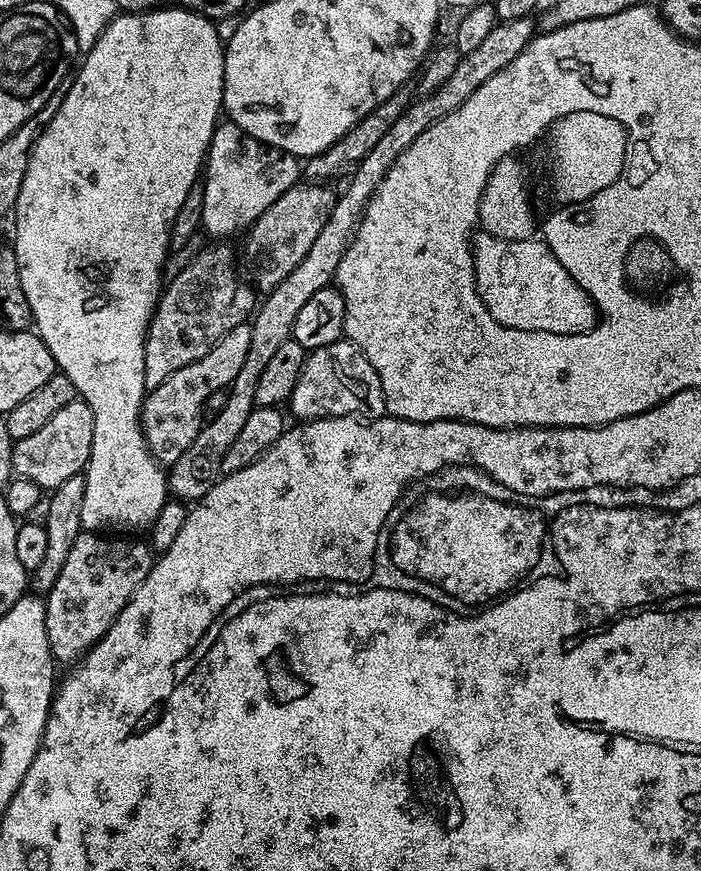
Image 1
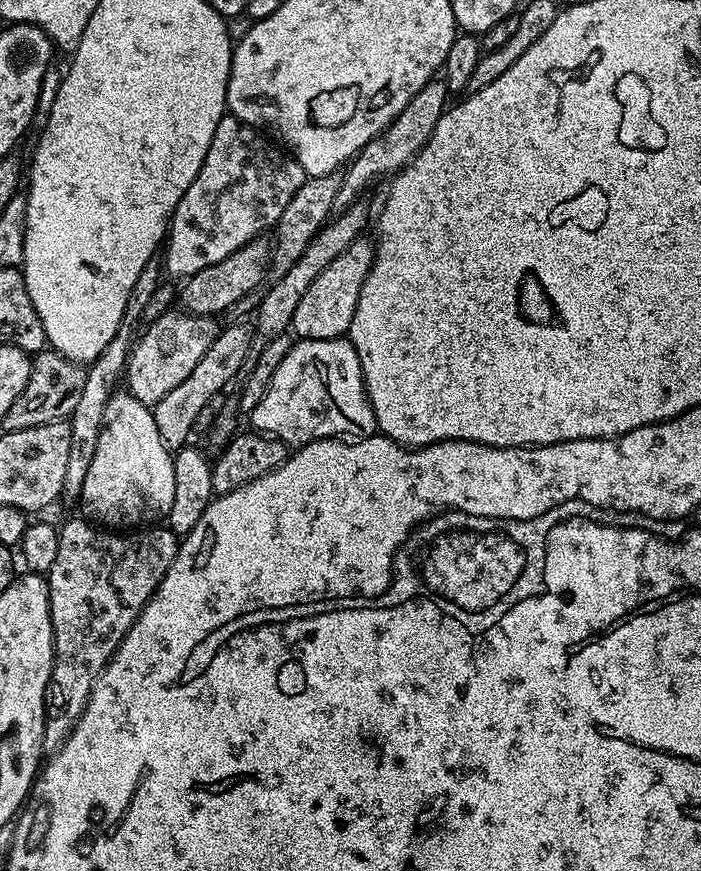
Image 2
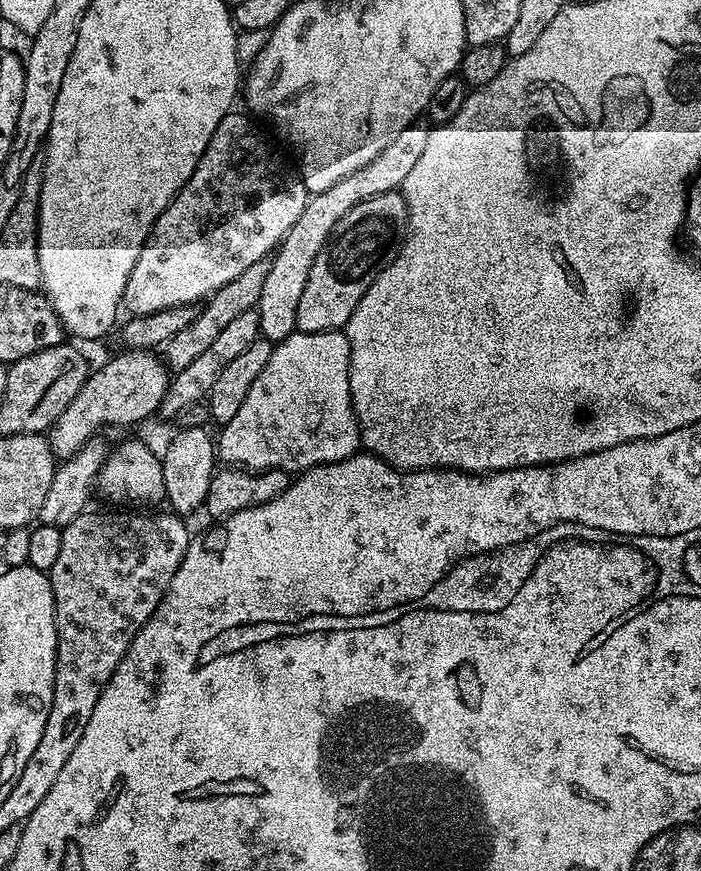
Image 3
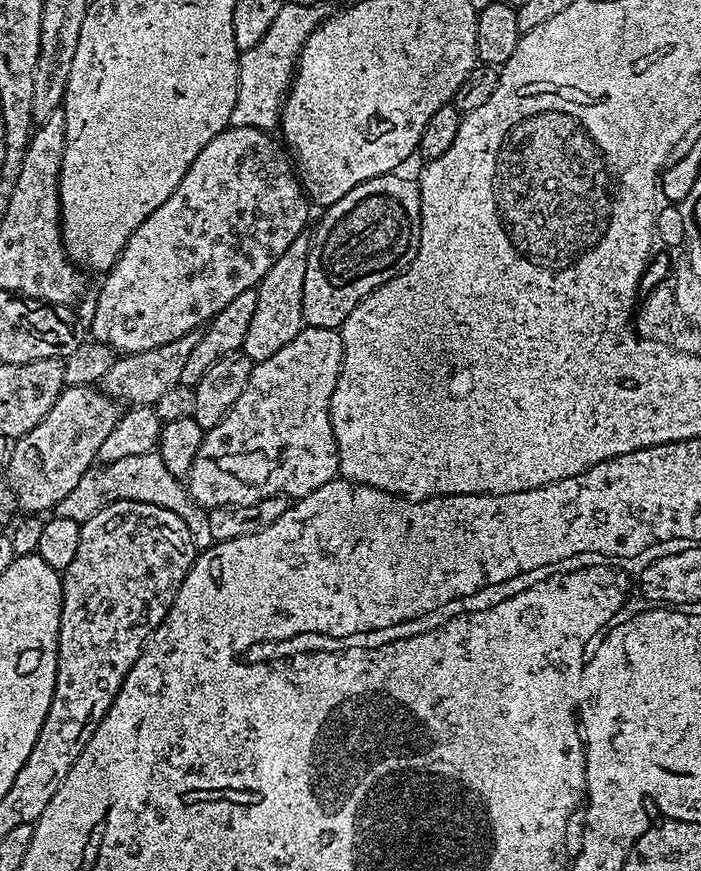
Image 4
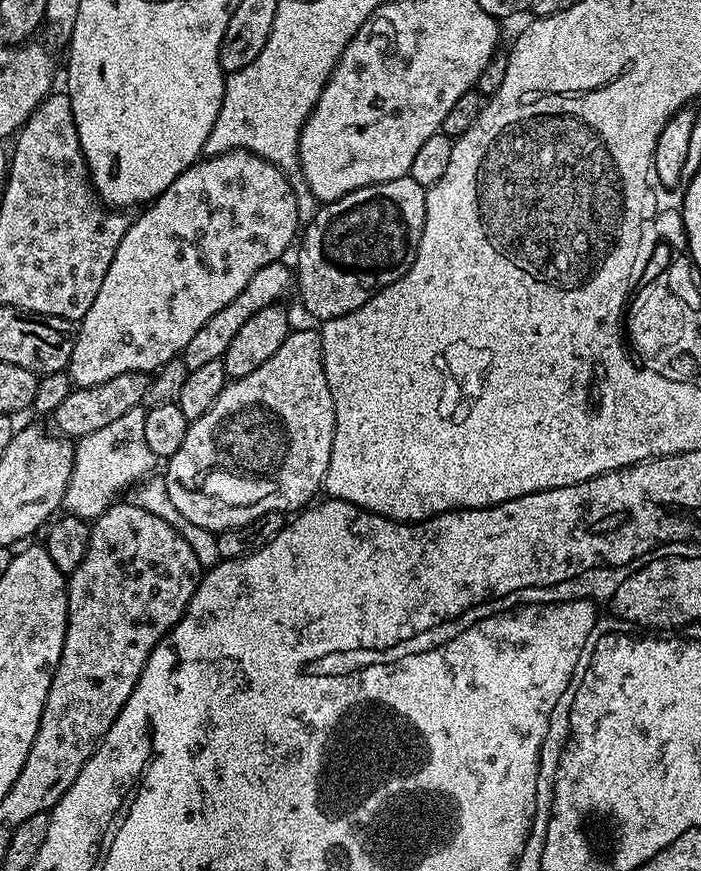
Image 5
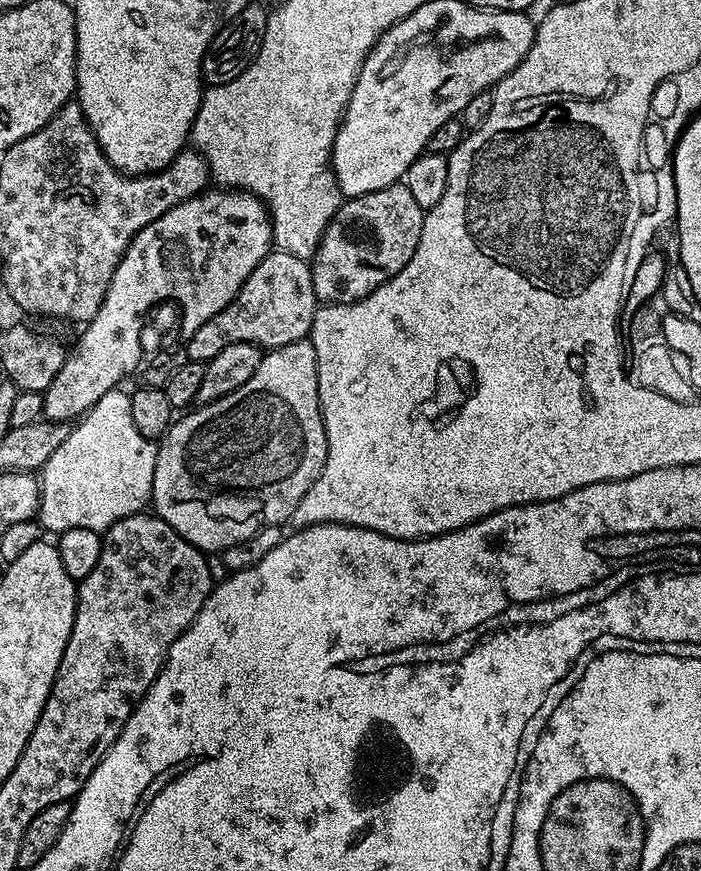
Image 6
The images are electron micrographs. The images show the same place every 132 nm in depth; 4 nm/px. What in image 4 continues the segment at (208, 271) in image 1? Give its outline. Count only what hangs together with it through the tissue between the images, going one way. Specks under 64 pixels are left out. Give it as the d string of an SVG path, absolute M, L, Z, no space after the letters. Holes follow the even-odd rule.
M90 384L73 388L65 387L58 402L50 406L50 414L46 414L46 418L42 418L42 422L38 422L38 426L34 426L30 434L20 437L11 445L6 476L18 497L19 511L51 513L56 504L60 503L62 498L65 498L66 494L69 494L70 490L81 481L88 468L97 463L102 442L106 442L110 430L114 430L121 415L121 405L99 387Z

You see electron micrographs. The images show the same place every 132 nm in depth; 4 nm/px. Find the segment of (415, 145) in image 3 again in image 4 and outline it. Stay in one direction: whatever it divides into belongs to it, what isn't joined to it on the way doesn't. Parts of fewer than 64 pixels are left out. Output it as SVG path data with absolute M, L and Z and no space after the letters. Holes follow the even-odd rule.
M307 235L294 238L294 242L286 246L286 251L278 254L274 266L266 270L266 274L255 287L258 306L254 306L254 318L250 318L250 326L246 326L242 349L253 362L270 358L270 354L278 354L278 350L282 350L282 346L286 346L286 342L290 342L290 338L294 338L305 327L302 314L302 282L306 282L309 243Z

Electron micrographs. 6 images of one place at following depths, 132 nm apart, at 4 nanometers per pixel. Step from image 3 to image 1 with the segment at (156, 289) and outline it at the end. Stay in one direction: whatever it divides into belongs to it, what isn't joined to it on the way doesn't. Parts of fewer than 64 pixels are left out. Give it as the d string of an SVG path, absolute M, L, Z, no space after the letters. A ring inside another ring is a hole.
M231 122L217 123L202 169L202 214L200 227L216 238L243 233L286 190L301 179L302 164L297 157L270 146Z

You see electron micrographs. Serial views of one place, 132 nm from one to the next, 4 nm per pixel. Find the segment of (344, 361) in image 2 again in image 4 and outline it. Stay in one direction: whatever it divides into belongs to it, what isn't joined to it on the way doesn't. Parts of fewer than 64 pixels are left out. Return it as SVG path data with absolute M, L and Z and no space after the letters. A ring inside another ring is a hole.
M307 326L290 338L278 354L270 354L270 358L253 363L246 390L242 390L238 402L230 406L226 418L222 418L218 426L205 431L202 446L198 446L194 466L190 466L186 477L187 492L192 499L205 509L250 506L250 502L274 496L299 498L337 479L340 471L338 446L328 407L343 364L343 335L334 328Z

